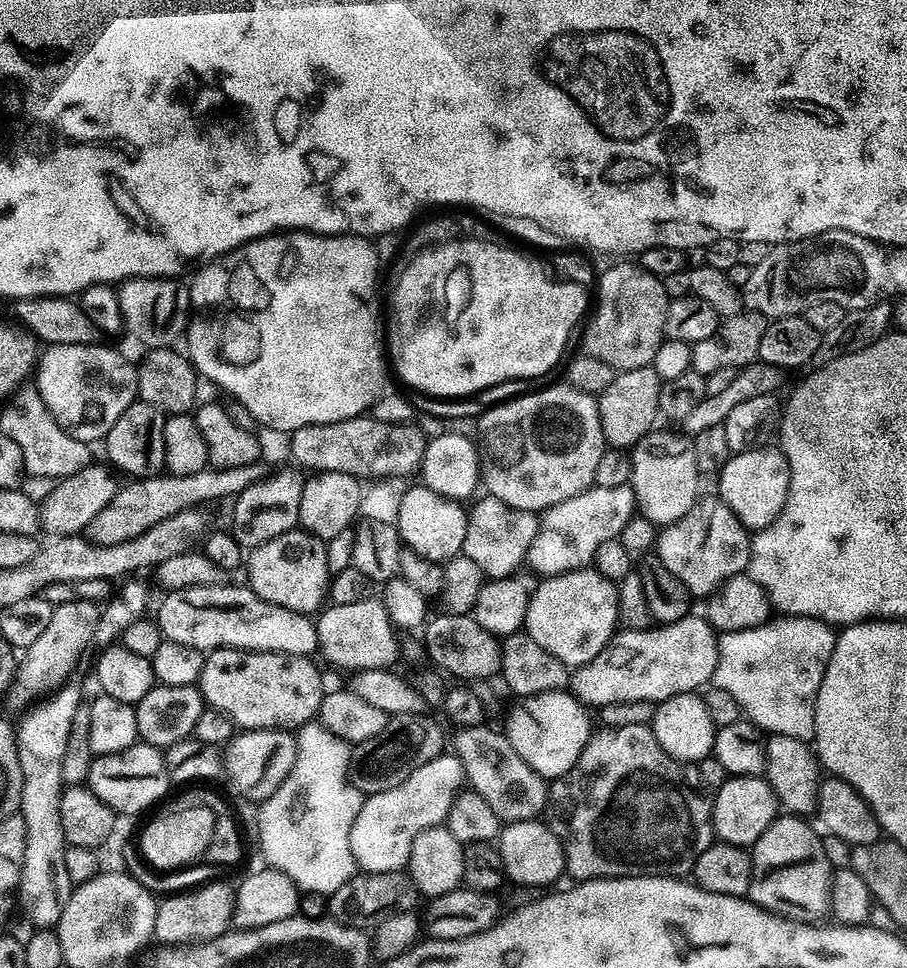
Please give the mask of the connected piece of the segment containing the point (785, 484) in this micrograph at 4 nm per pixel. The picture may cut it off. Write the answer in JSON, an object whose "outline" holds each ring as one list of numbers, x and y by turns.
{"outline":[[765,446,729,455,718,473,720,479,719,499,735,516,739,524,749,530,770,526,786,502,790,486,790,466,783,452,776,446]]}

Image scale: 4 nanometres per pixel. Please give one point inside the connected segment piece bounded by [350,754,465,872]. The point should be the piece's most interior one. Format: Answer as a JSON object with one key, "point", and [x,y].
{"point":[383,834]}

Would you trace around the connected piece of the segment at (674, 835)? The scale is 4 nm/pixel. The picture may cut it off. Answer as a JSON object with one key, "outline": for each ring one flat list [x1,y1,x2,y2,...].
{"outline":[[649,725,622,726,621,728,601,727,599,730,593,731,582,754,578,754,578,762,569,772,551,781,548,790,550,812,556,815,556,824,551,825,551,830,560,839,560,845,564,851,565,873,569,877,572,875,573,881,579,882,582,880,605,880,611,876,654,876,668,870,668,867,687,850,688,843,692,840,692,812,688,809,688,796,684,793,684,784,686,785,686,776,681,765,670,759,658,746]]}

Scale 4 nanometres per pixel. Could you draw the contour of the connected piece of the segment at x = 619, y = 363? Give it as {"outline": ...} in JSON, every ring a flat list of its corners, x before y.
{"outline":[[636,262,616,264,599,273,595,288,592,324,583,325,583,355,602,358,602,362,617,372,649,367,654,354,658,354,658,346,666,339,664,323,670,297,664,289,663,279,650,274]]}

